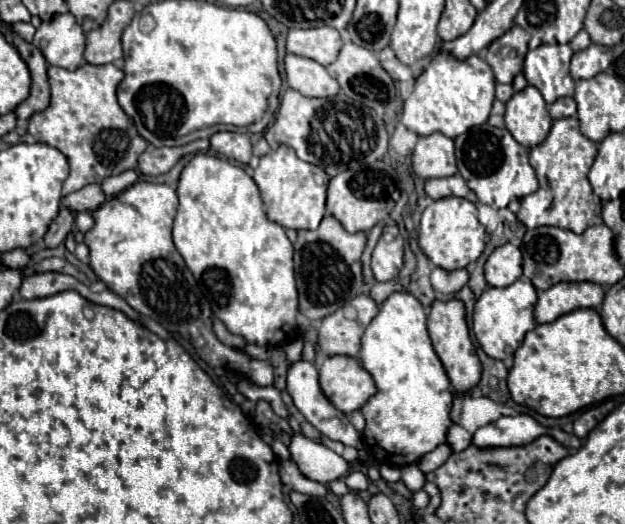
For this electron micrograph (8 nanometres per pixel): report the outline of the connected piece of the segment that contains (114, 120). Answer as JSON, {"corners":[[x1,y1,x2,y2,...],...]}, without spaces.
{"corners":[[83,64,77,70,65,70,57,66,49,66,49,84,51,84,51,104,43,110,37,112,29,118,29,128,27,132,37,138,37,142,49,144,63,152,69,160,69,178,63,182,63,196,81,190,87,184,101,184,109,176,123,174,125,170,135,170,137,168,137,158,141,152,147,150,147,140,141,138,135,130,133,120,121,110,117,104,115,90,119,82,123,80,123,70,119,70,113,64,105,66,93,66,93,64]]}

